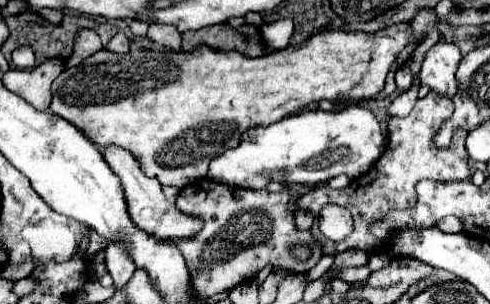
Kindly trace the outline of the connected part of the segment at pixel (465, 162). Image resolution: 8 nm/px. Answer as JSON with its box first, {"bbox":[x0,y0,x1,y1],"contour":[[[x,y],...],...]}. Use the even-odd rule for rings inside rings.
{"bbox":[297,92,471,256],"contour":[[[429,92],[425,98],[417,100],[417,104],[409,116],[405,116],[405,118],[391,116],[389,118],[387,150],[383,152],[383,156],[377,160],[377,164],[367,174],[351,180],[351,184],[341,190],[331,190],[327,186],[321,186],[319,192],[311,190],[309,194],[303,194],[299,198],[297,206],[315,206],[315,212],[319,212],[321,206],[327,202],[337,202],[339,206],[347,208],[353,214],[355,230],[349,238],[345,238],[341,242],[327,240],[319,232],[319,226],[315,222],[311,232],[319,240],[323,256],[333,256],[333,254],[339,254],[339,252],[345,252],[351,248],[363,250],[369,256],[379,250],[385,250],[389,246],[389,238],[377,240],[371,232],[371,226],[381,222],[393,210],[409,210],[411,206],[415,206],[415,202],[417,202],[415,184],[419,180],[429,178],[429,180],[439,180],[439,182],[455,182],[455,180],[465,180],[471,174],[469,172],[469,154],[465,148],[465,138],[467,138],[465,130],[459,130],[459,134],[455,134],[455,138],[447,150],[441,150],[433,144],[435,132],[451,114],[453,114],[453,102],[449,98],[435,98],[435,94]],[[329,194],[331,194],[331,198],[329,198]]]}

